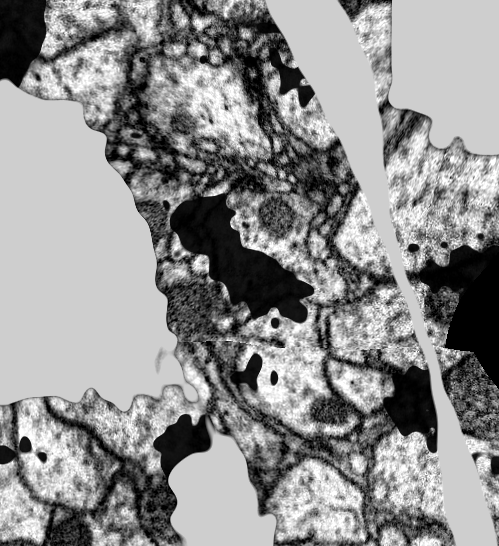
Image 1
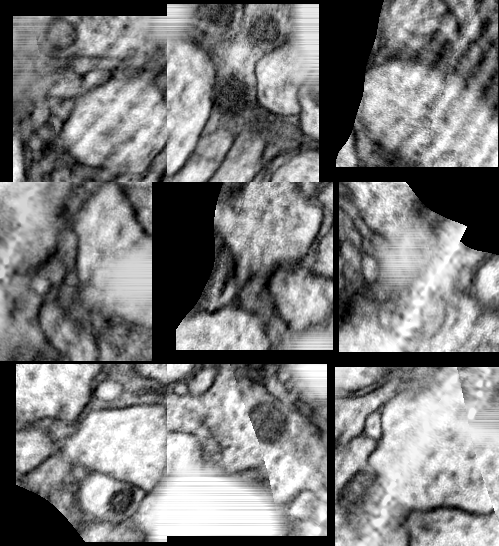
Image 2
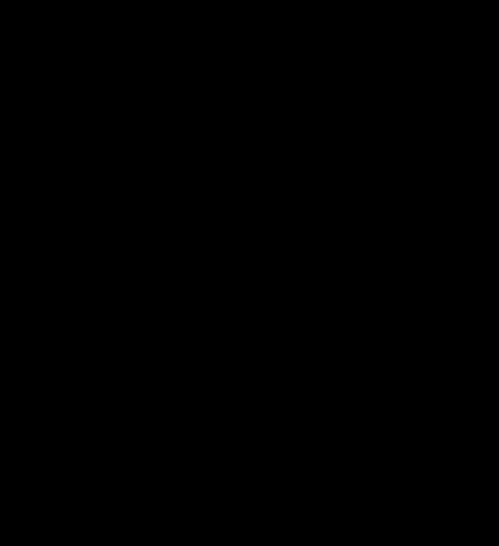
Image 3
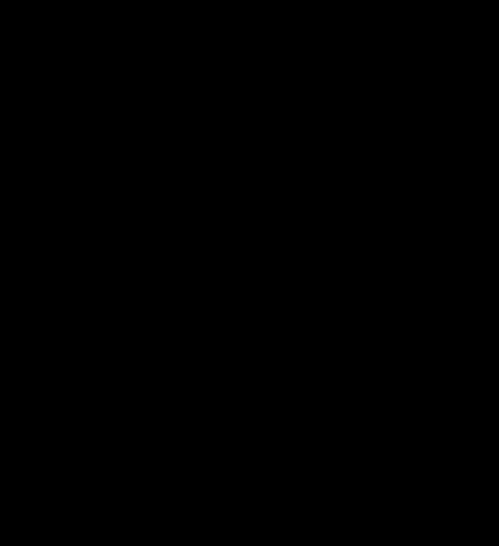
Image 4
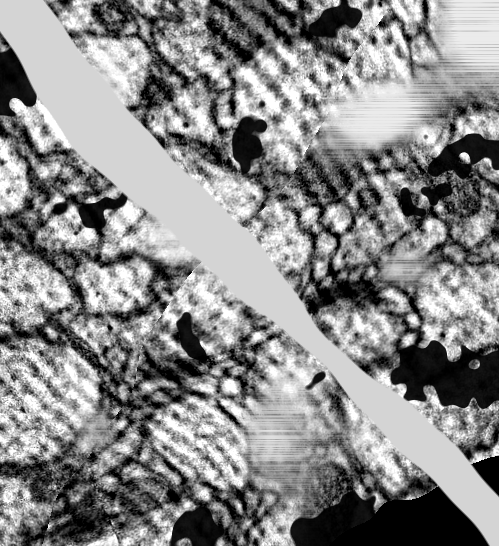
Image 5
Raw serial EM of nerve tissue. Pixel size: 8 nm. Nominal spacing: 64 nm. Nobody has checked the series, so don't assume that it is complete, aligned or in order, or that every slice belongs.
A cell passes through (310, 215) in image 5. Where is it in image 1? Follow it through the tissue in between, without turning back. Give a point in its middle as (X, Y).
(203, 262)

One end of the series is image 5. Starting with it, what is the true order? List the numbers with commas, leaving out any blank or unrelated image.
5, 2, 1

